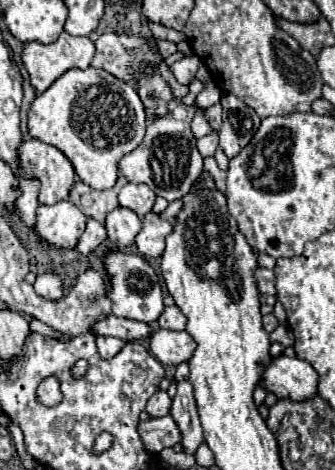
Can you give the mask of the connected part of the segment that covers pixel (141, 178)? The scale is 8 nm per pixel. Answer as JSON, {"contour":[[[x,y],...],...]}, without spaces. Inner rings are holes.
{"contour":[[[171,99],[167,107],[169,111],[165,117],[155,119],[153,123],[147,125],[147,133],[141,145],[121,159],[121,173],[131,183],[145,183],[159,197],[165,197],[167,201],[175,201],[175,199],[181,199],[185,191],[189,191],[193,181],[197,181],[203,171],[203,159],[197,151],[197,145],[195,145],[197,141],[189,129],[193,115],[201,107],[185,105],[175,99]],[[175,111],[183,111],[183,113],[175,113]]]}

